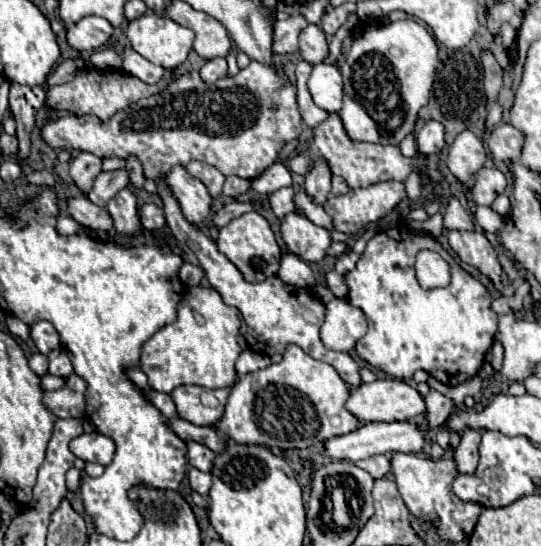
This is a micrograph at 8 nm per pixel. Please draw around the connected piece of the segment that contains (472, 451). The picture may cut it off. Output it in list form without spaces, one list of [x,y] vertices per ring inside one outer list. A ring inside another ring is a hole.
[[[465,429],[461,435],[461,443],[455,449],[455,463],[459,473],[475,473],[479,463],[479,441],[481,433],[475,429]]]

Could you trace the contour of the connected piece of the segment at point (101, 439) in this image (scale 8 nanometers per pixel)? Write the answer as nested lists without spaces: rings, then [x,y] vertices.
[[[83,433],[75,437],[69,447],[79,459],[99,465],[109,465],[115,455],[115,443],[101,433]]]

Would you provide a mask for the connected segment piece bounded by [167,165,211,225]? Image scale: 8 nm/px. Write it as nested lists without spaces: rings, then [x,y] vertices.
[[[177,165],[171,169],[167,177],[167,185],[173,191],[173,195],[179,199],[179,205],[185,213],[185,219],[199,225],[211,215],[211,195],[207,187],[191,177],[185,167]]]

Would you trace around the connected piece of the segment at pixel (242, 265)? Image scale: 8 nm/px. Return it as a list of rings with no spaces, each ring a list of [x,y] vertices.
[[[249,211],[237,219],[233,219],[229,225],[225,225],[221,231],[219,231],[219,237],[217,237],[217,247],[223,255],[227,255],[227,259],[243,273],[243,277],[251,283],[259,283],[259,281],[265,281],[267,277],[273,277],[277,275],[279,271],[279,255],[281,255],[281,249],[275,241],[275,235],[271,231],[271,225],[269,221],[257,213],[257,211]]]

